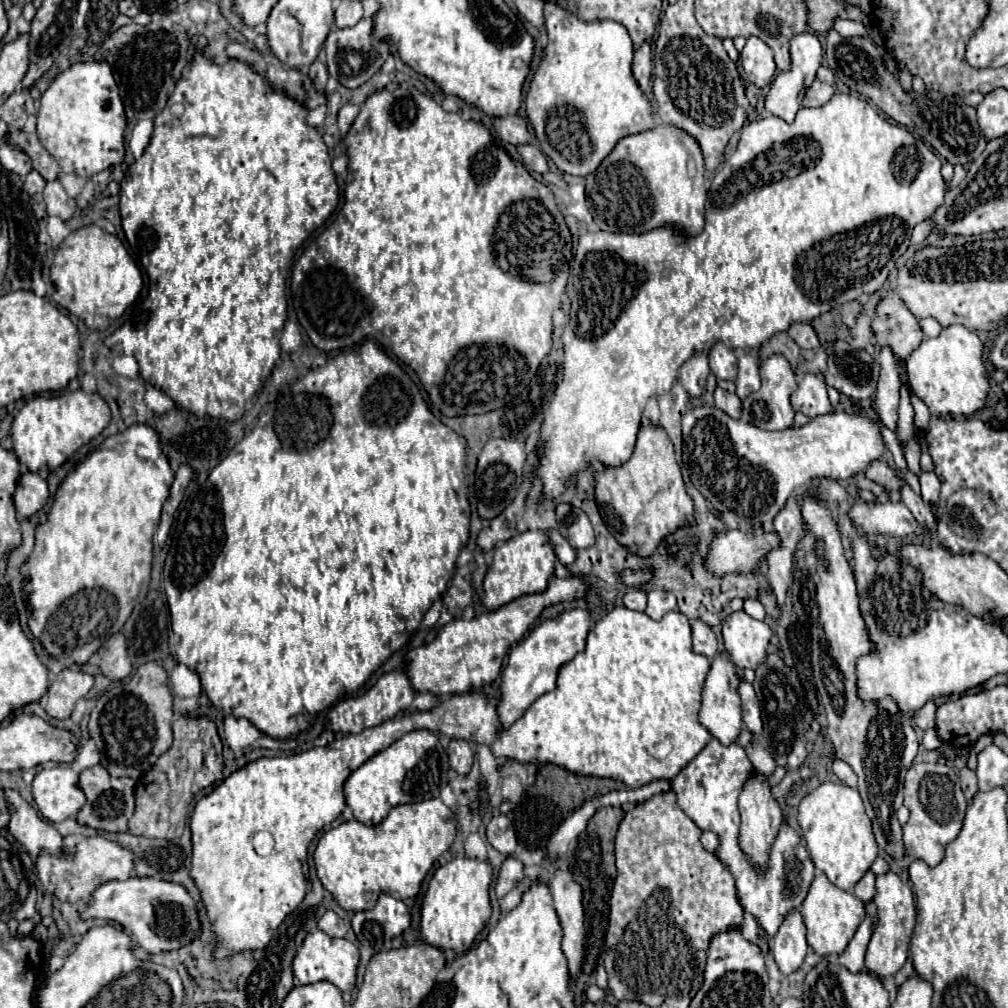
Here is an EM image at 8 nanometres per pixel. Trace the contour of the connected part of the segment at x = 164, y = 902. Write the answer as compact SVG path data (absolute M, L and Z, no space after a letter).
M131 876L123 882L109 880L107 884L101 884L93 892L81 918L103 918L121 924L131 934L135 944L149 954L177 950L189 944L199 932L199 918L195 914L195 902L189 892L179 884L155 878Z

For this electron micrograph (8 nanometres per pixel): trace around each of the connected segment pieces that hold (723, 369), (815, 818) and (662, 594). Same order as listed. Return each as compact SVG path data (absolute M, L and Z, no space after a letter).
M723 342L713 344L709 350L709 368L717 378L723 380L735 380L737 376L737 356L731 348L727 348Z
M823 782L809 792L799 804L797 820L815 868L819 868L829 882L841 890L851 890L879 854L871 832L871 818L865 814L859 792L841 782Z
M651 590L647 594L649 602L647 602L647 610L645 614L651 616L653 620L661 620L667 612L677 610L677 598L671 592L665 590Z

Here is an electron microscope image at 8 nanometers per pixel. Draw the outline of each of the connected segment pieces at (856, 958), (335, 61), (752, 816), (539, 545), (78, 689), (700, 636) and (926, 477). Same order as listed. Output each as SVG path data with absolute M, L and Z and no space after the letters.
M873 902L865 904L865 920L861 922L861 926L857 928L853 940L849 942L849 946L845 948L845 952L839 956L839 962L843 966L847 966L851 972L861 972L863 970L863 962L865 962L865 952L867 952L867 944L873 932L873 924L875 924L875 916L877 916L877 908Z
M363 18L351 28L331 30L325 40L325 64L329 76L339 80L339 84L345 88L359 88L373 74L377 74L381 64L389 58L389 44L375 40L371 36L371 28L373 28L373 18Z
M753 772L743 788L741 788L741 794L739 794L739 812L741 812L741 836L739 836L739 842L741 842L741 848L743 852L749 856L749 860L757 866L765 866L767 862L767 852L779 832L779 826L783 822L783 814L781 814L781 806L779 802L773 798L773 792L771 792L771 784L769 780L759 774L759 772Z
M527 530L527 532L513 536L511 540L501 544L493 552L493 562L491 562L491 566L485 574L485 580L483 580L483 590L485 590L481 596L483 606L487 610L497 610L503 604L507 604L523 594L543 592L549 584L549 578L555 572L555 560L557 558L555 558L555 552L549 544L547 532Z
M61 670L53 684L49 686L47 692L47 704L45 704L45 712L51 718L63 720L69 718L75 702L81 700L93 686L93 676L81 672L81 670Z
M695 620L691 628L693 628L693 650L705 654L707 658L713 658L717 654L717 636L711 630L711 626L705 624L703 620Z
M923 472L919 476L919 482L921 482L921 498L925 500L925 504L937 504L941 488L939 478L933 472Z

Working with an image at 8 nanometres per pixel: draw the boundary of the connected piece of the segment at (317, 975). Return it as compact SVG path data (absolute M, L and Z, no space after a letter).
M313 932L305 938L303 946L299 948L295 960L293 960L293 974L301 984L313 984L327 980L335 984L339 990L353 990L355 988L355 976L357 976L357 964L359 964L359 948L345 940L345 938L331 938L325 932Z

